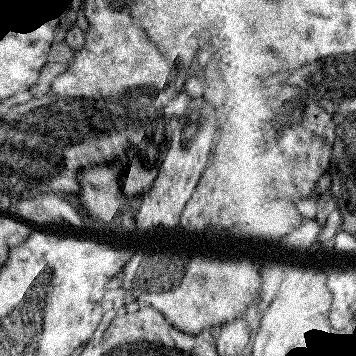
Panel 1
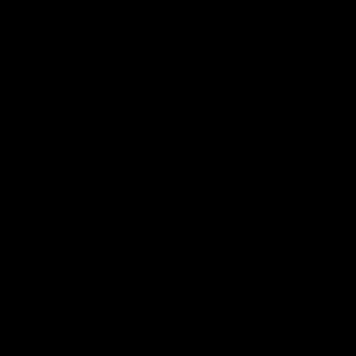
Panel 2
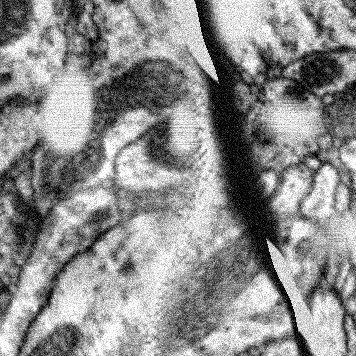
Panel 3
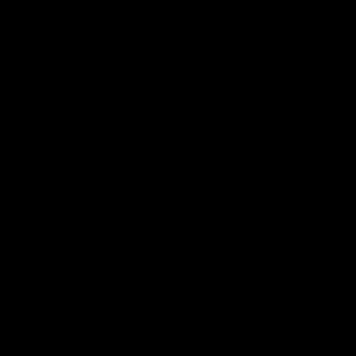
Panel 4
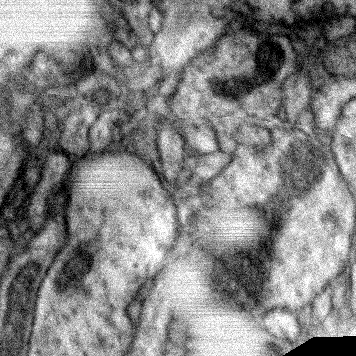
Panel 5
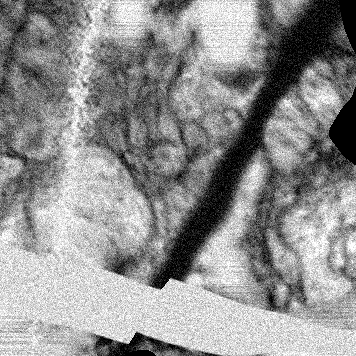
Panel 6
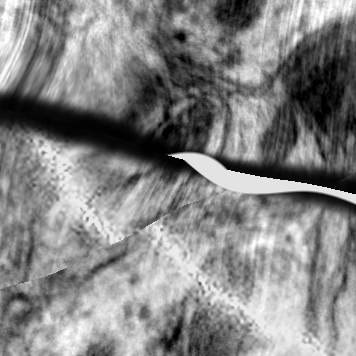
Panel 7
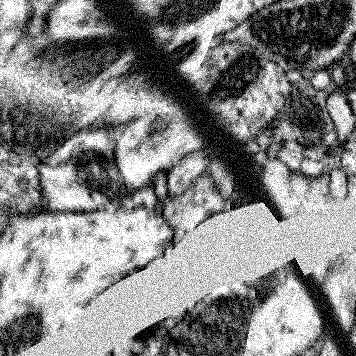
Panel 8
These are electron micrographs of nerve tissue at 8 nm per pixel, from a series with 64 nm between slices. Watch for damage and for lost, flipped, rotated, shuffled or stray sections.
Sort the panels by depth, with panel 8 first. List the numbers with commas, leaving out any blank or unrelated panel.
8, 7, 1, 3, 6, 5

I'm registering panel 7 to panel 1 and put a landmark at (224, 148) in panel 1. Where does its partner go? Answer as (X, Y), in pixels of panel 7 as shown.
(236, 127)

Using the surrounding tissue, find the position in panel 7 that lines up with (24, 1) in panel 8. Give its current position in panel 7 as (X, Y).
(10, 84)

